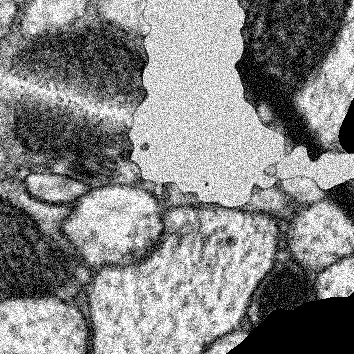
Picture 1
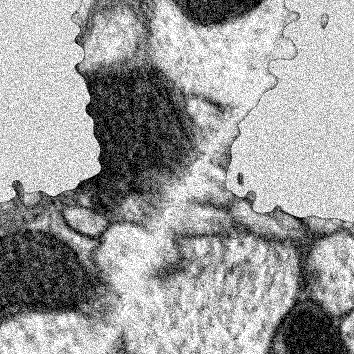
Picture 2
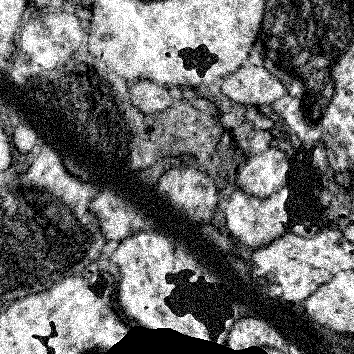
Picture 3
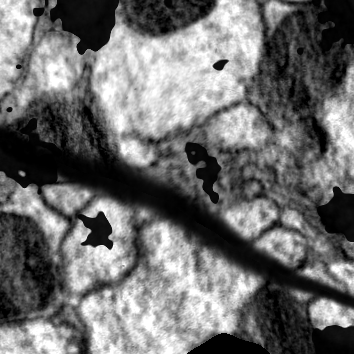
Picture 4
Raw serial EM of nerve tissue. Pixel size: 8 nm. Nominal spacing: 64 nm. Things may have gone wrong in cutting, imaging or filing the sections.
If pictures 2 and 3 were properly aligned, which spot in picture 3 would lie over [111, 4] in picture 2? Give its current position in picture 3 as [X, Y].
[39, 18]

